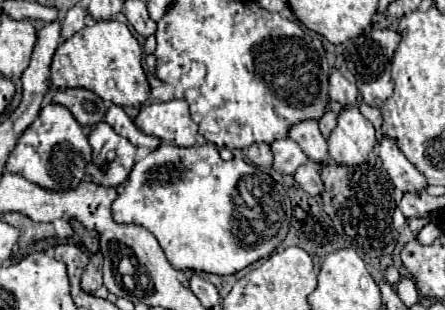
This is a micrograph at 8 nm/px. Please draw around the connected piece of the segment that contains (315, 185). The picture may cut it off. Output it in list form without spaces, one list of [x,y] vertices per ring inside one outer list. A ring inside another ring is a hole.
[[[305,163],[295,171],[295,181],[299,183],[299,187],[303,191],[307,191],[309,195],[321,195],[323,191],[323,181],[319,175],[319,165],[317,163]]]

